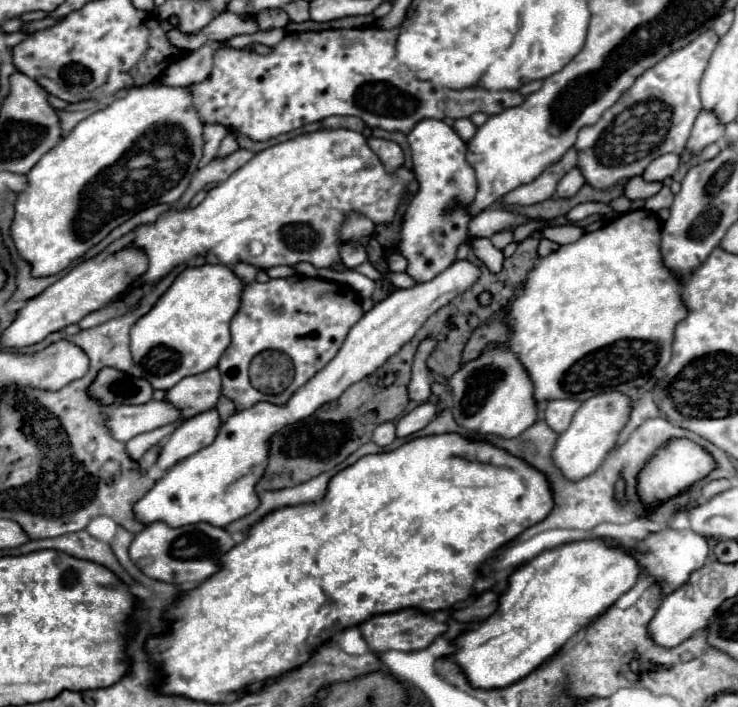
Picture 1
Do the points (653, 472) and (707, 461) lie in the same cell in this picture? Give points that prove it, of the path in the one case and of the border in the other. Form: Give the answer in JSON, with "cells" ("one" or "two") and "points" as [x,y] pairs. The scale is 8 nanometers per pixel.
{"cells":"one","points":[[680,469]]}

